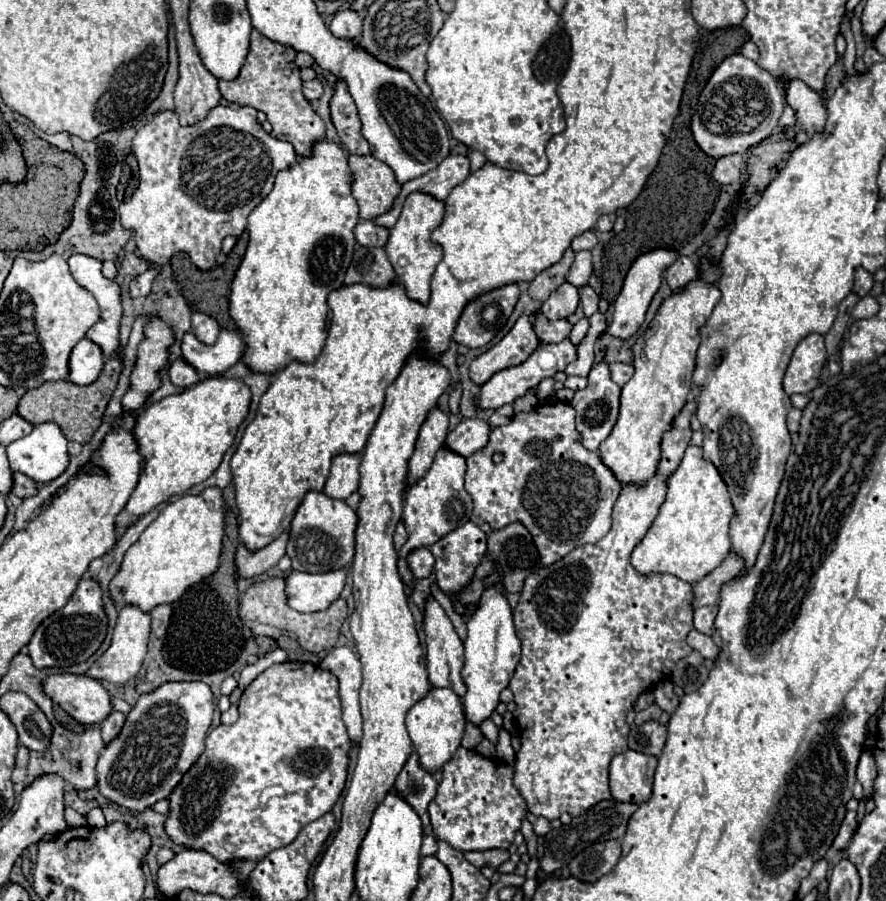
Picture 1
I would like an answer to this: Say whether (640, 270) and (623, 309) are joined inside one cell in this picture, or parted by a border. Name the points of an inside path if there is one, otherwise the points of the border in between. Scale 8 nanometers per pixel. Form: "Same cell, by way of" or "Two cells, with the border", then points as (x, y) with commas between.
Same cell, by way of (633, 291)

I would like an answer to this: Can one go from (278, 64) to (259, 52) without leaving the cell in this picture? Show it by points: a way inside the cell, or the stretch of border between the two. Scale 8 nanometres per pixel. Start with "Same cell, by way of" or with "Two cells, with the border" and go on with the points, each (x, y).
Same cell, by way of (275, 64)

